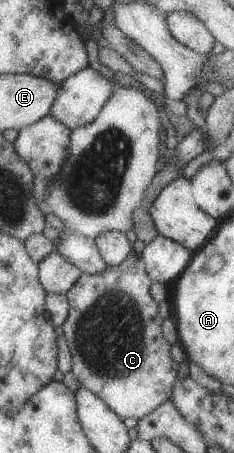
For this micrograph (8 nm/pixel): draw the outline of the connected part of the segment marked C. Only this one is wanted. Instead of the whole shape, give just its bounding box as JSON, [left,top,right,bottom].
[63,251,179,420]

